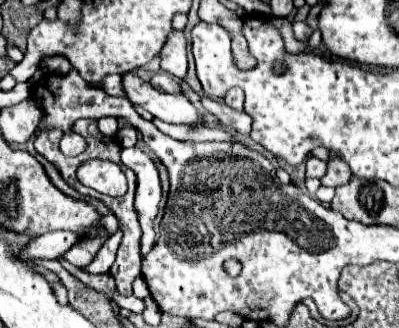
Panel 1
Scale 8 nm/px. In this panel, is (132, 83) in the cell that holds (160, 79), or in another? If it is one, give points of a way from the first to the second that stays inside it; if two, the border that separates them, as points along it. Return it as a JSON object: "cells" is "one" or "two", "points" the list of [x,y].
{"cells":"two","points":[[150,82],[150,84],[152,84],[154,88],[160,90],[160,92],[172,93],[173,95],[183,95]]}

